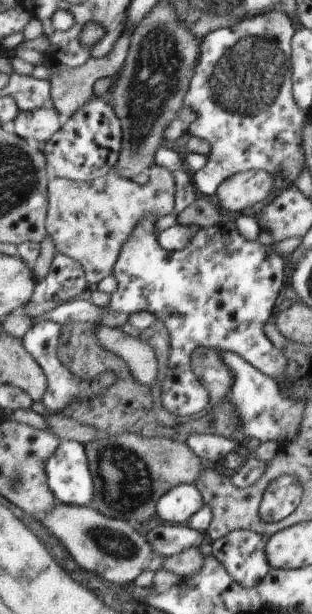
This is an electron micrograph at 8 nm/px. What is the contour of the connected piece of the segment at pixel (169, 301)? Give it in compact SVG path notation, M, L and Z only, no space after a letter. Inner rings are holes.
M150 215L149 218L142 219L140 224L135 228L133 234L129 236L129 240L121 250L121 254L118 257L115 269L113 270L113 275L118 279L119 287L118 290L111 296L111 303L107 307L100 308L97 304L84 300L63 302L62 304L58 304L55 309L47 312L42 317L34 318L33 322L36 323L42 319L46 319L59 322L61 325L66 324L68 321L72 321L74 324L103 325L101 320L105 317L106 313L127 313L127 315L131 315L132 313L140 311L151 312L154 316L156 316L157 320L164 320L165 325L168 327L169 333L171 334L171 353L170 368L161 386L161 402L166 410L168 410L172 415L178 416L178 418L181 418L184 415L192 416L192 414L198 414L198 412L202 412L204 409L209 410L211 406L212 396L210 391L205 387L204 383L196 377L196 374L192 372L192 364L190 364L194 350L196 350L196 348L202 348L202 346L224 351L234 351L235 353L240 354L240 356L243 356L250 364L253 364L257 369L264 372L264 374L275 378L279 386L283 386L282 389L288 389L291 392L291 389L289 388L289 379L285 373L286 367L288 367L288 361L286 360L284 353L280 349L276 349L276 346L268 340L268 335L265 333L265 324L268 322L268 318L272 318L272 314L274 314L274 307L277 306L282 297L285 281L284 274L286 274L286 262L284 262L284 257L279 255L277 252L274 252L271 249L271 246L262 245L256 240L246 238L246 236L239 231L236 222L228 222L227 224L226 222L222 222L211 227L201 228L196 233L193 241L184 250L170 252L160 244L160 233L156 232L156 224L158 224L158 217L156 215Z

